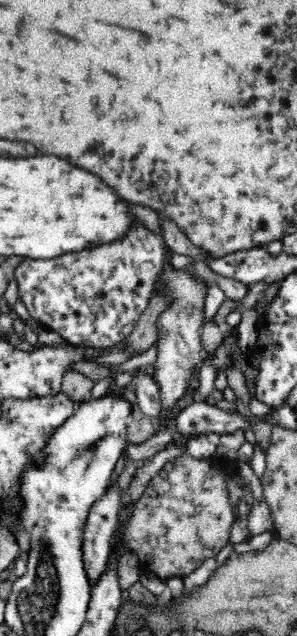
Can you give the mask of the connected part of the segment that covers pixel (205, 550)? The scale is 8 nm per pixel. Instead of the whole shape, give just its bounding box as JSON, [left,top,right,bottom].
[125,454,233,580]

